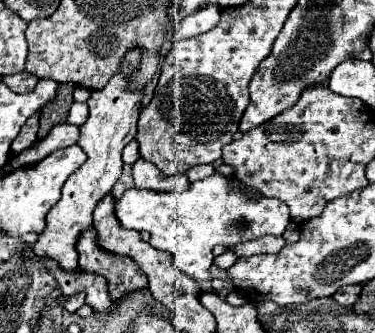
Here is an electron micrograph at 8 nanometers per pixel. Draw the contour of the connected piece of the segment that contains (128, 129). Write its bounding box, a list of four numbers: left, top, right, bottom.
[31,49,143,271]

